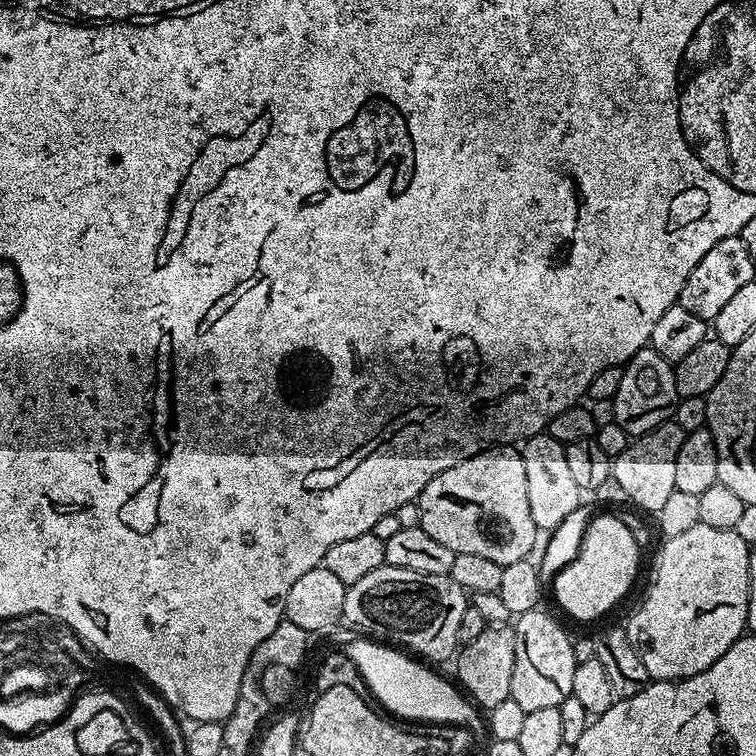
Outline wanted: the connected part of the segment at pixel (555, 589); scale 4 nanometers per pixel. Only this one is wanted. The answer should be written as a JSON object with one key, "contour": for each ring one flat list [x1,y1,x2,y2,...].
{"contour":[[619,515,595,516,588,521,577,557,557,572,550,583,556,604,576,620,596,620,604,616,628,591,640,572,642,550]]}

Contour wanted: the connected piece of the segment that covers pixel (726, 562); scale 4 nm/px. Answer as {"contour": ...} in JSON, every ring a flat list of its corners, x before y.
{"contour":[[704,523,667,537,663,543,652,560,652,581,644,592,644,601,629,618,626,631,652,680,685,680,718,662,732,643,745,635,750,546,742,542,733,529,715,528]]}

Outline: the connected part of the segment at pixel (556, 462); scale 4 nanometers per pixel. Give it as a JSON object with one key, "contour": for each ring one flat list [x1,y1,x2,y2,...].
{"contour":[[551,434,529,436,523,444,524,448,521,447,519,453,522,462,526,462,526,494,530,498,530,514,537,529,541,533,549,534,568,514,581,507,582,493,566,466,564,444,555,436]]}

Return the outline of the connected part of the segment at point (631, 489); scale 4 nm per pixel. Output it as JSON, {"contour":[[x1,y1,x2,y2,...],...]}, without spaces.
{"contour":[[669,418,656,428,652,428,645,436,635,437,622,454,612,460,612,477,626,490,629,501,641,513,655,514,676,492,674,486,674,462,678,462,678,450,682,450,682,442,686,433,675,419]]}

